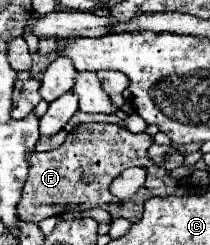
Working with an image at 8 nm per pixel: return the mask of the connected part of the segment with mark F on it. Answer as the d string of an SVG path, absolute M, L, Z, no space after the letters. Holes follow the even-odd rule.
M80 123L68 133L66 141L58 149L52 149L46 153L38 153L38 151L30 153L30 157L28 157L30 173L28 173L28 179L22 189L22 199L18 203L18 217L24 221L36 223L54 213L52 211L54 207L50 207L50 205L68 205L68 207L88 205L88 207L106 209L112 215L112 219L126 217L134 223L142 217L144 201L150 199L150 195L166 197L166 195L194 193L194 191L184 189L182 183L172 179L166 169L158 167L156 163L152 163L148 159L146 151L154 143L150 135L132 135L130 131L124 135L122 131L124 131L124 127L110 125L110 123ZM134 165L148 169L146 183L144 183L144 187L140 187L140 191L132 199L120 201L108 193L108 185L112 183L112 179L116 175L120 175L124 169L134 167ZM84 173L92 173L94 181L84 183L82 181Z

